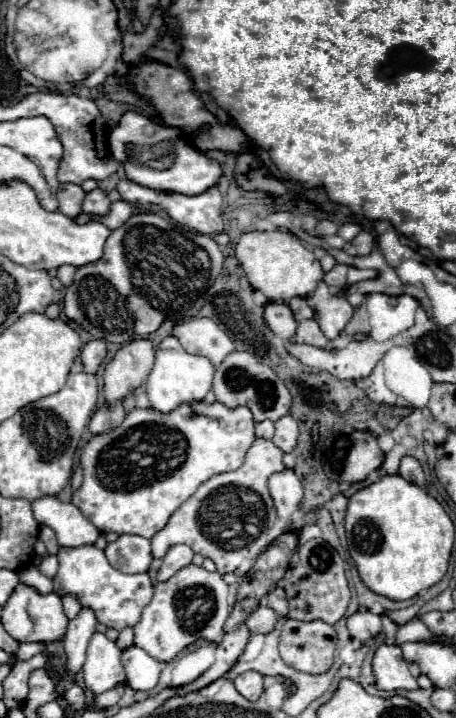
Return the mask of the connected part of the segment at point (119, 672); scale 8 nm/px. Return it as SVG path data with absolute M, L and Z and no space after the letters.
M96 632L92 636L84 664L84 684L94 696L124 684L126 676L120 664L120 654L122 650L112 640L108 640L106 634Z

